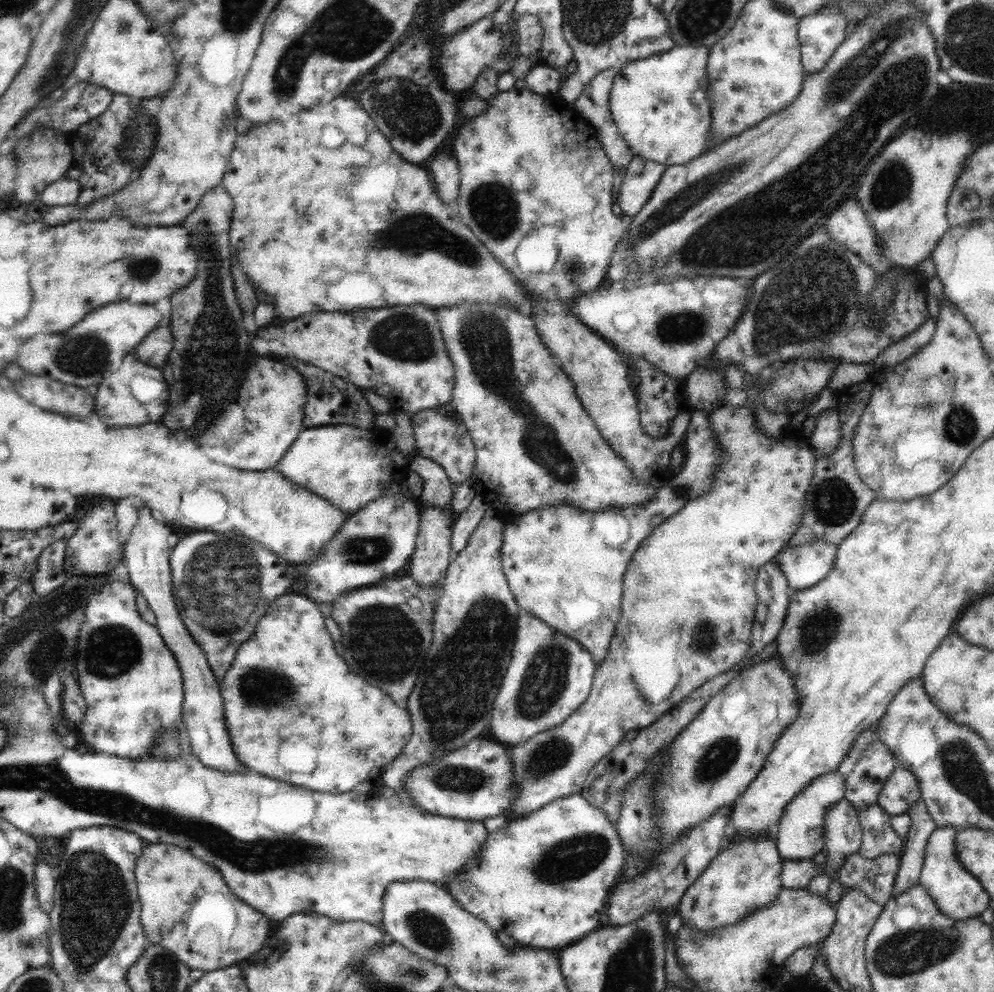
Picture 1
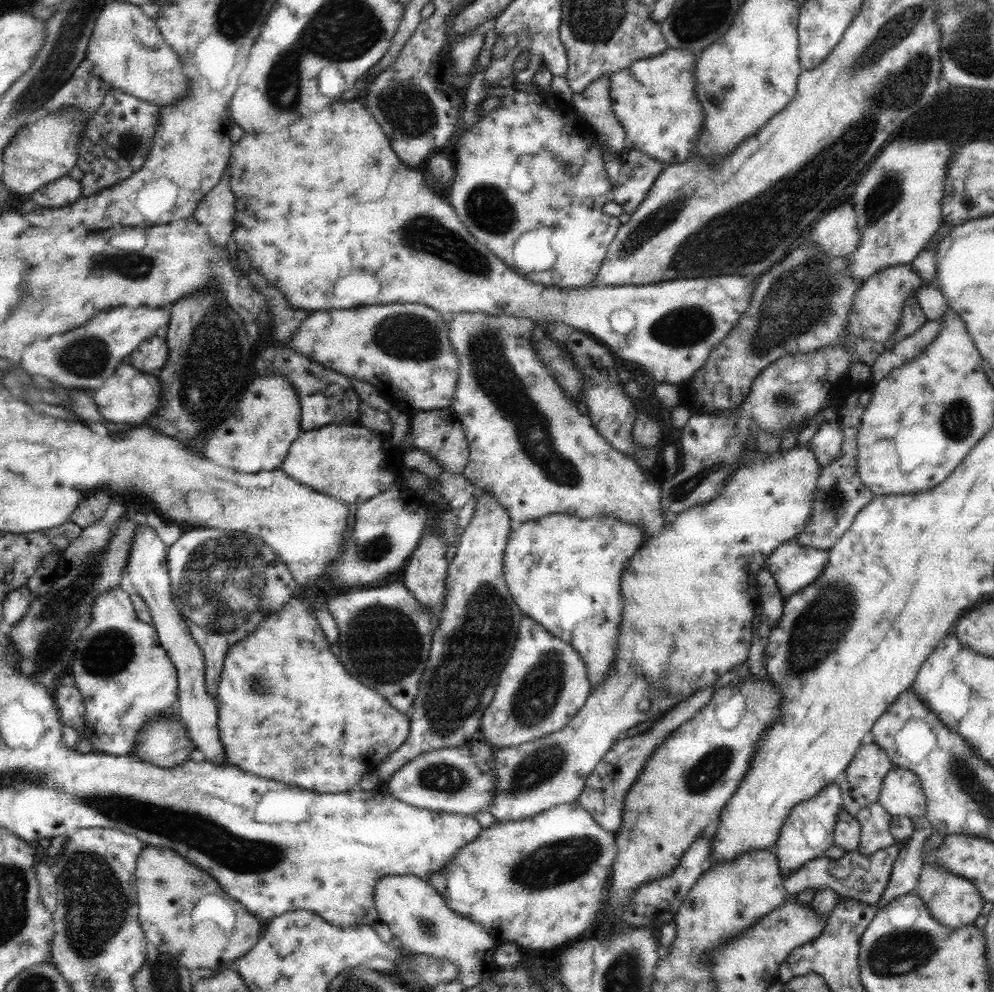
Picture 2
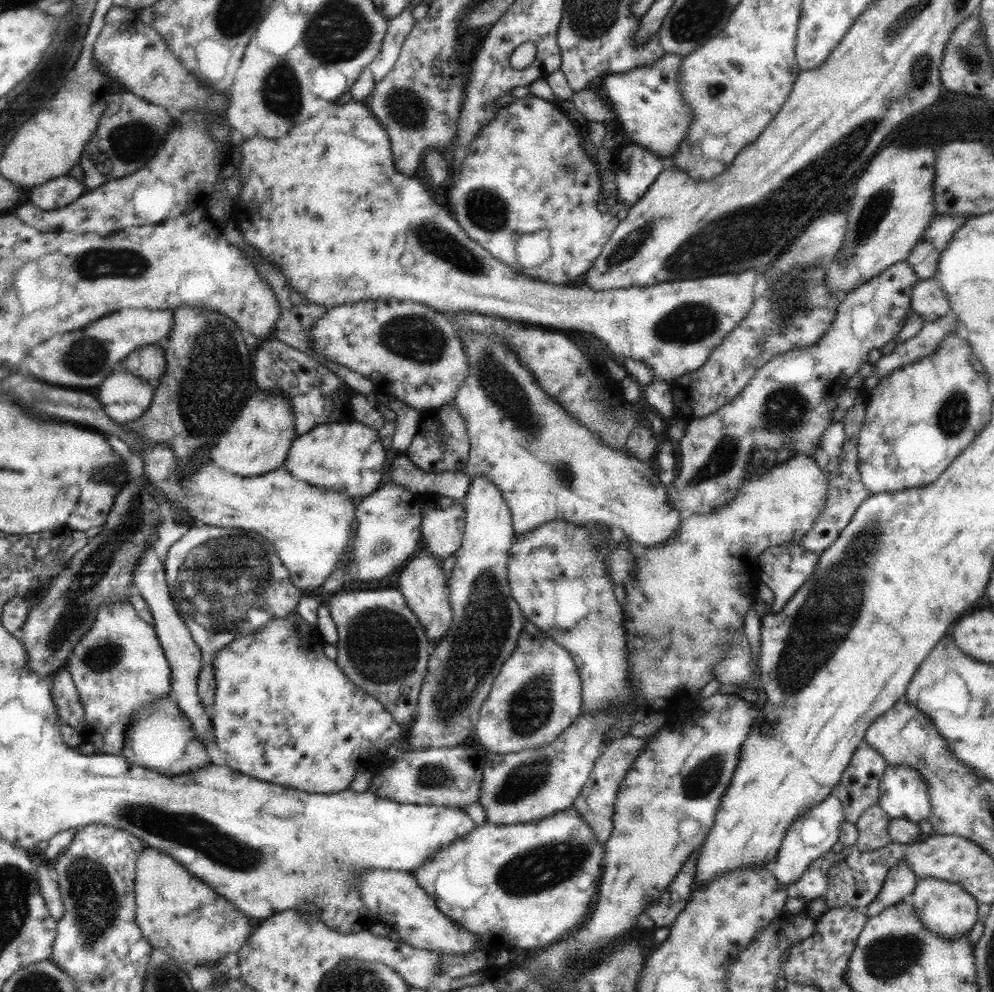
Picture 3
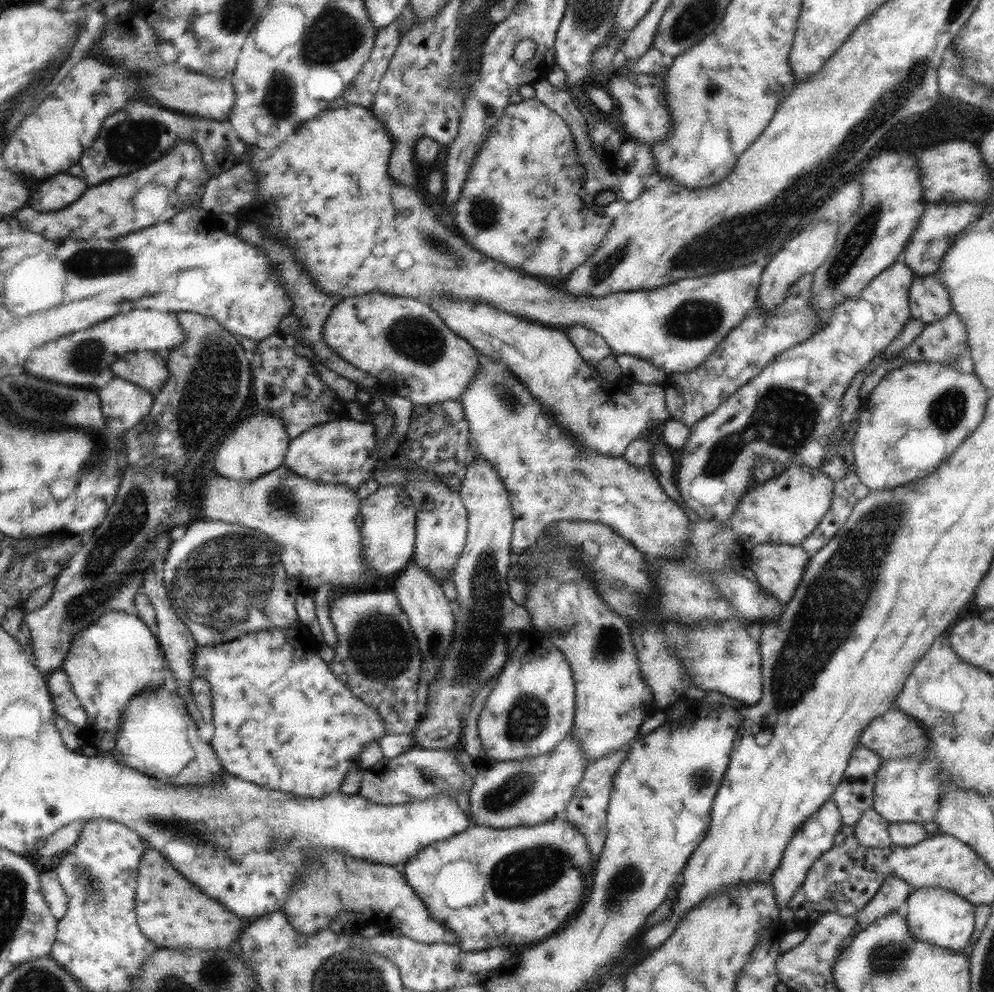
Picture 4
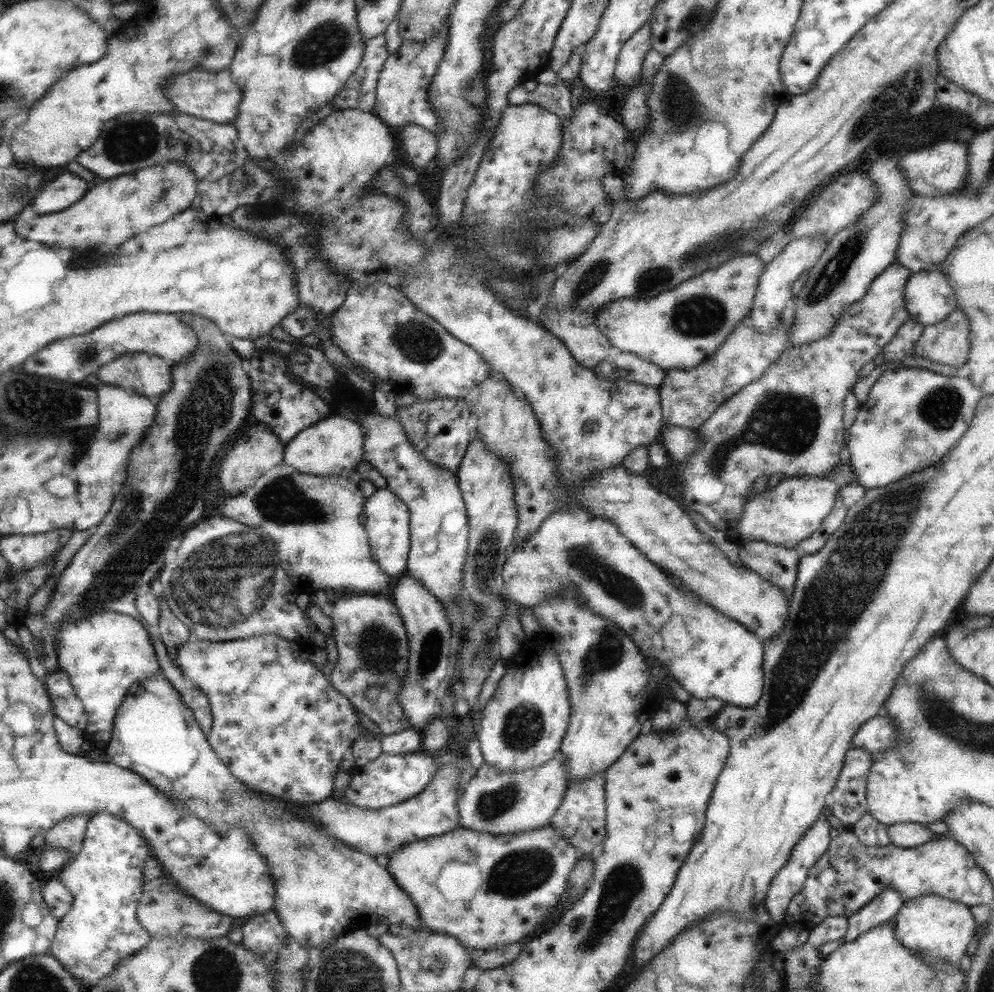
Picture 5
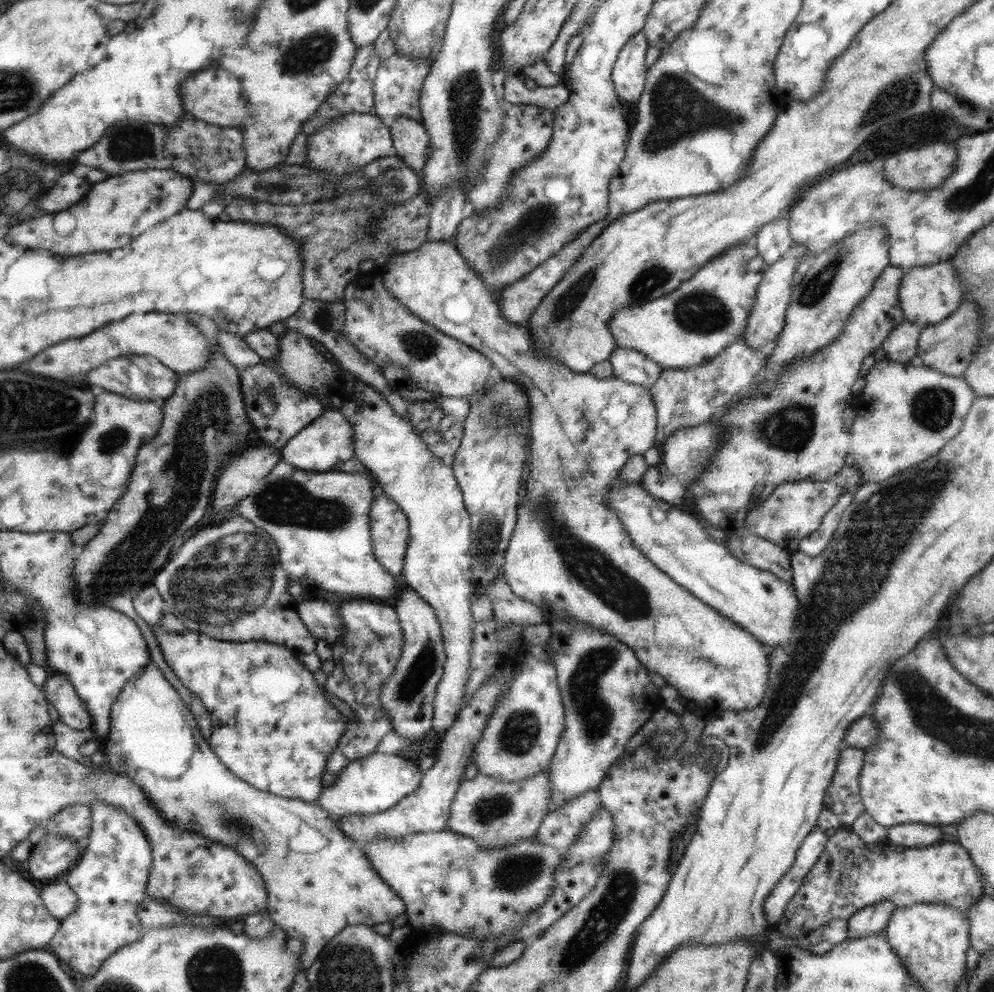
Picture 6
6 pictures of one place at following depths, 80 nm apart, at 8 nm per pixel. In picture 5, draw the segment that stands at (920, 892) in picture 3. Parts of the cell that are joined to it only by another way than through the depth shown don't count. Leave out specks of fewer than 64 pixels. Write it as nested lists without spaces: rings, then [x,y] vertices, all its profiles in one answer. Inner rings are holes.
[[[924,895],[904,901],[893,920],[895,937],[910,952],[924,959],[934,959],[950,963],[954,967],[961,964],[966,948],[976,933],[977,927],[970,907],[943,896]]]

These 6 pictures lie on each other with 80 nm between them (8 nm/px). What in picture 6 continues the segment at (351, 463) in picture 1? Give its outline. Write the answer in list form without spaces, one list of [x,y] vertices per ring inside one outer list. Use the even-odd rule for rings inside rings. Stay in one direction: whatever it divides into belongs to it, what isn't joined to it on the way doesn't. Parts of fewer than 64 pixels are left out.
[[[325,408],[316,420],[297,432],[280,449],[281,460],[305,471],[328,472],[338,470],[340,463],[354,456],[354,427],[338,410]]]

